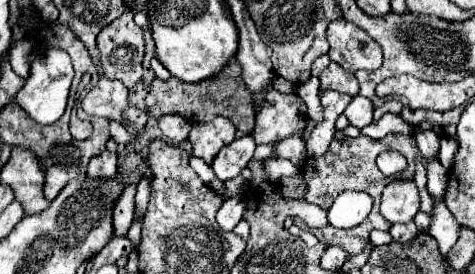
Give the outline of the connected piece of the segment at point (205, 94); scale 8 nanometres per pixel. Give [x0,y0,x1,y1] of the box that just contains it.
[144,58,256,134]

